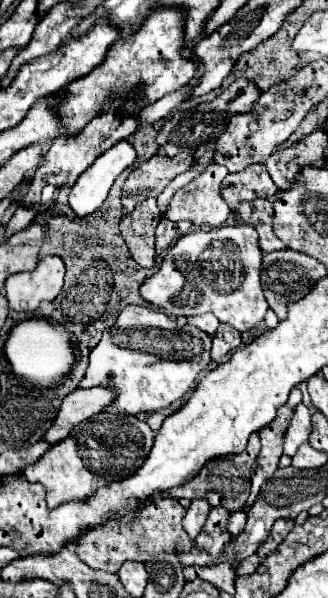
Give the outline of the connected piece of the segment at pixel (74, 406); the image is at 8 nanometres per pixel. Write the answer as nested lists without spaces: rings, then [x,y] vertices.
[[[92,387],[92,389],[76,389],[68,393],[62,401],[62,407],[52,423],[52,427],[42,435],[40,441],[46,441],[50,445],[62,441],[70,429],[84,419],[92,417],[94,413],[100,413],[104,407],[110,405],[114,399],[114,391],[106,387]]]

